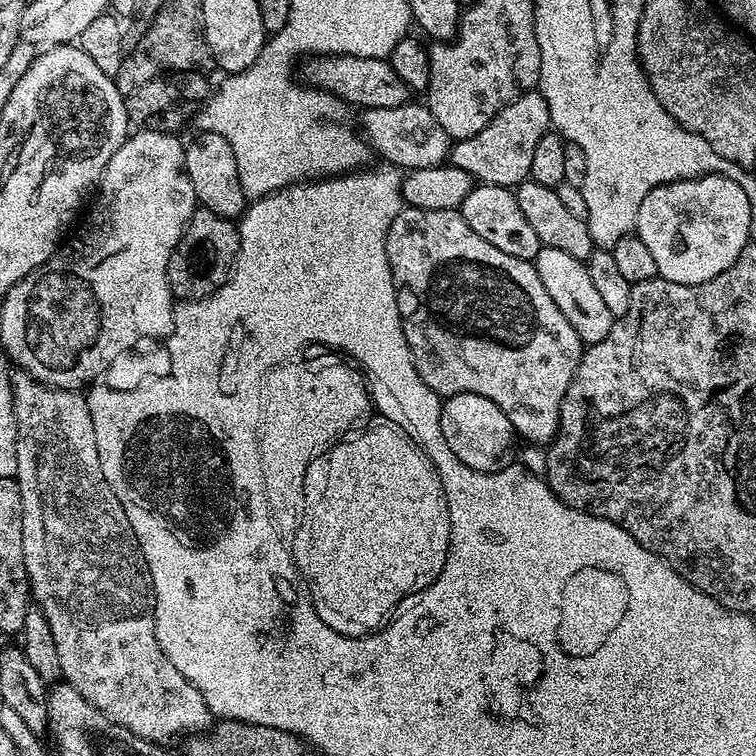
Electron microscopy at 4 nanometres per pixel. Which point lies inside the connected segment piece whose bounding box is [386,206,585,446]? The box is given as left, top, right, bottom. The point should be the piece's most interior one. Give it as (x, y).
(477, 320)

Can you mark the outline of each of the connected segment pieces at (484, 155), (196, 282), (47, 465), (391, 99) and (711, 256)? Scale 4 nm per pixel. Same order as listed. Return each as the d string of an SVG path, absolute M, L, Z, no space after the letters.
M524 90L510 101L478 134L451 145L450 163L458 170L466 170L473 181L515 189L530 177L530 162L534 146L552 128L546 98L538 90Z
M203 206L197 207L184 228L178 246L170 254L168 284L177 301L204 300L213 296L232 274L240 249L240 233L229 217L214 214Z
M19 370L11 373L12 377L12 405L16 415L16 481L22 490L22 554L26 554L26 570L28 580L32 583L32 598L39 610L50 624L54 634L55 645L58 650L58 661L61 663L61 677L70 686L86 698L108 720L113 720L117 728L130 730L135 736L153 742L168 742L175 736L187 738L193 734L200 734L213 723L214 717L208 711L202 694L182 674L170 658L158 646L156 637L156 595L152 592L152 579L144 551L140 549L138 538L130 526L130 518L126 518L126 510L122 510L122 502L110 490L102 474L102 466L98 462L98 442L94 442L94 422L90 422L90 406L88 397L83 391L70 388L52 388L49 384L38 382L28 372Z
M318 56L307 61L308 76L317 88L337 96L345 105L361 104L361 109L402 106L410 100L410 90L387 59L358 58L357 56Z
M699 176L693 180L675 180L650 190L650 194L642 198L634 235L642 238L643 244L650 249L650 255L658 265L656 275L659 279L679 284L710 282L710 278L734 266L738 254L742 254L750 242L750 198L744 184L731 176Z

